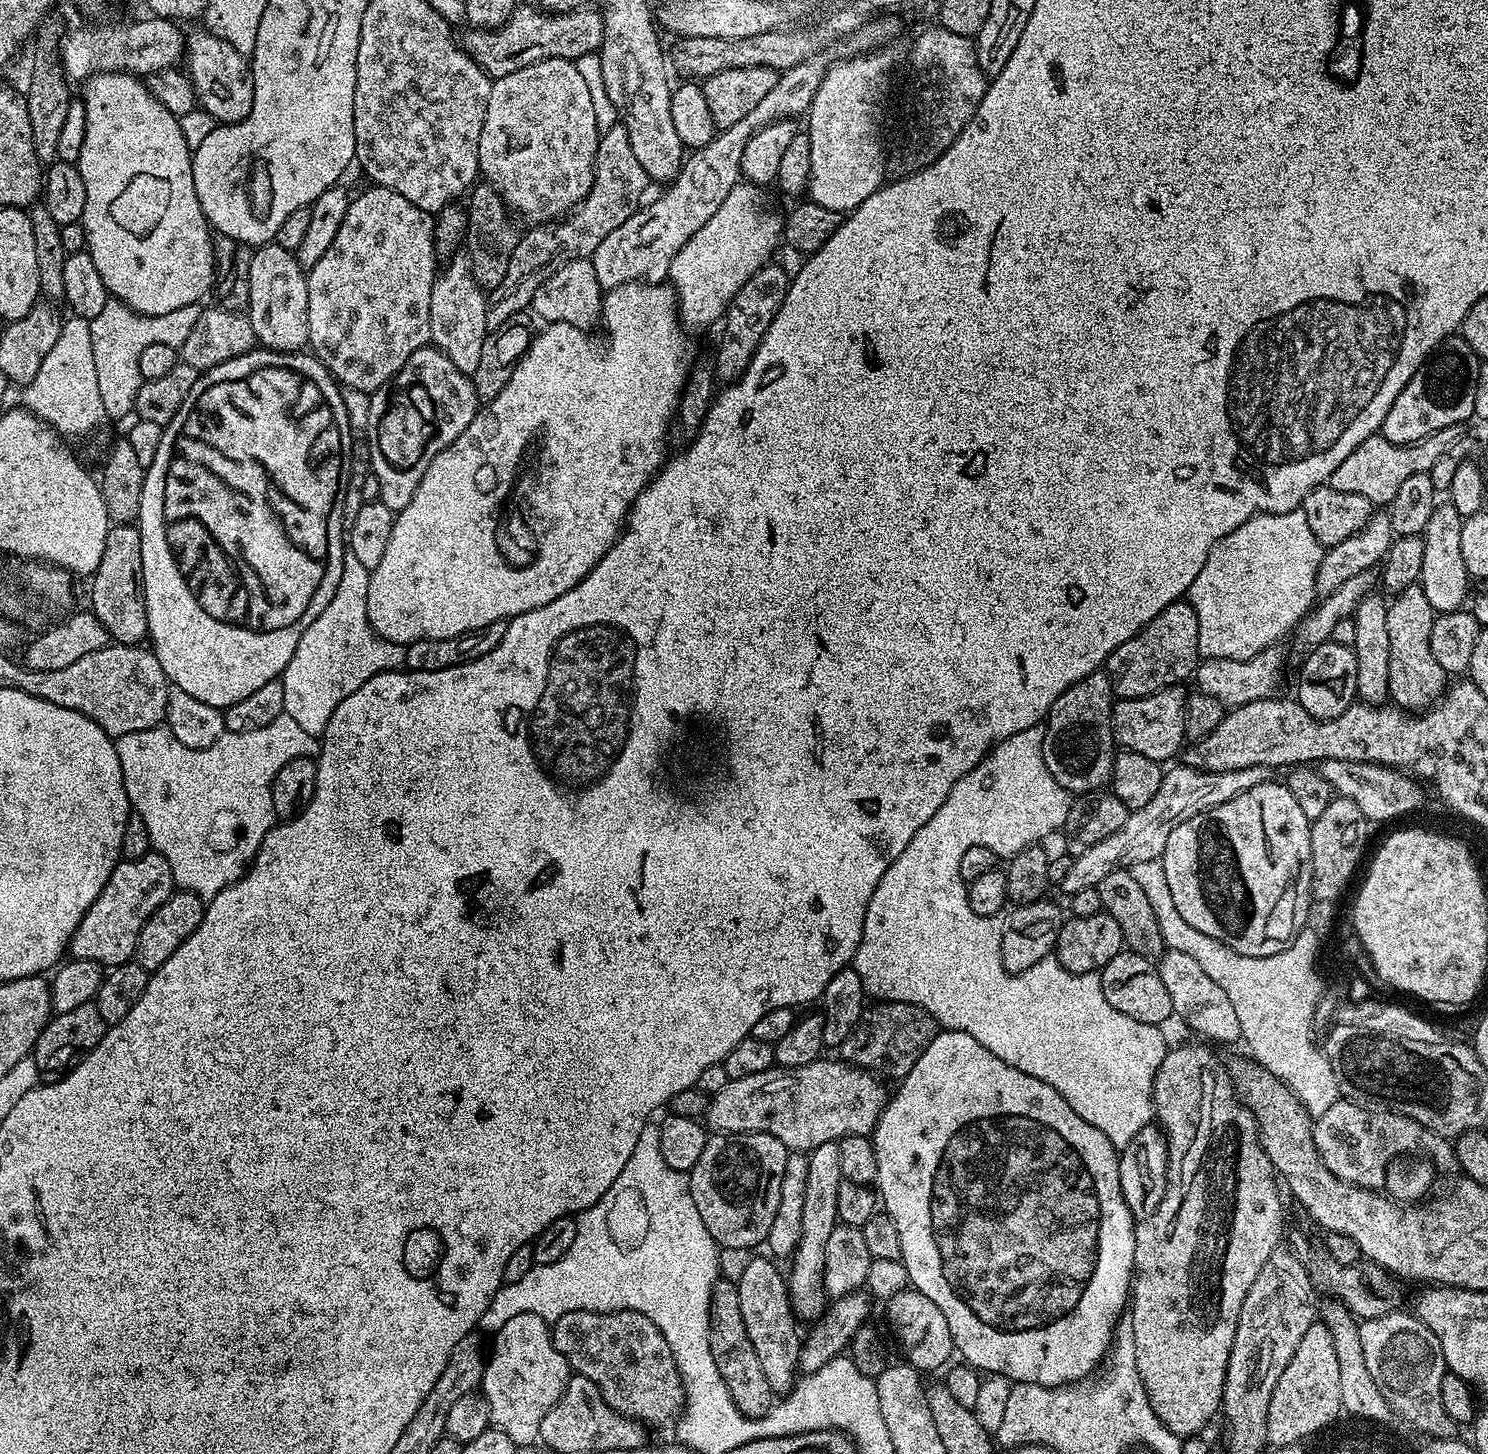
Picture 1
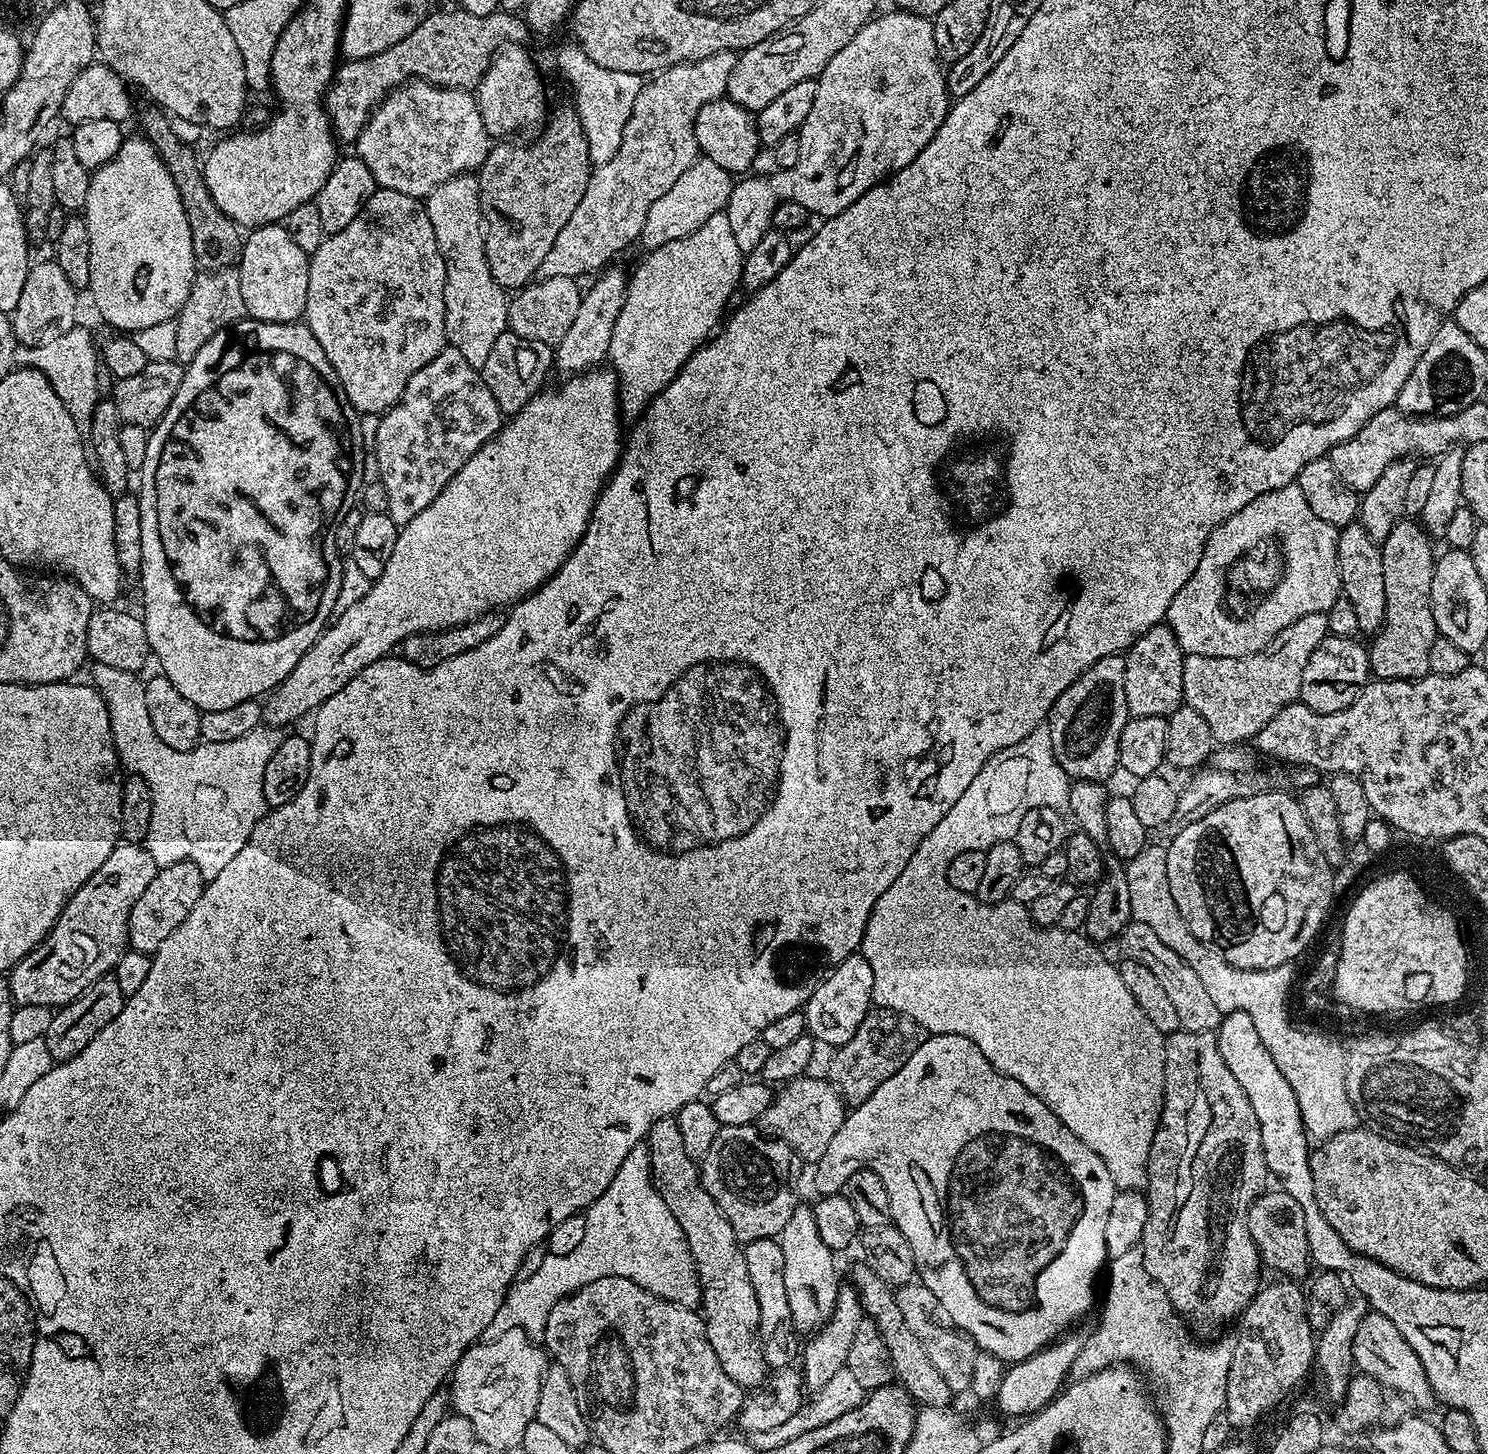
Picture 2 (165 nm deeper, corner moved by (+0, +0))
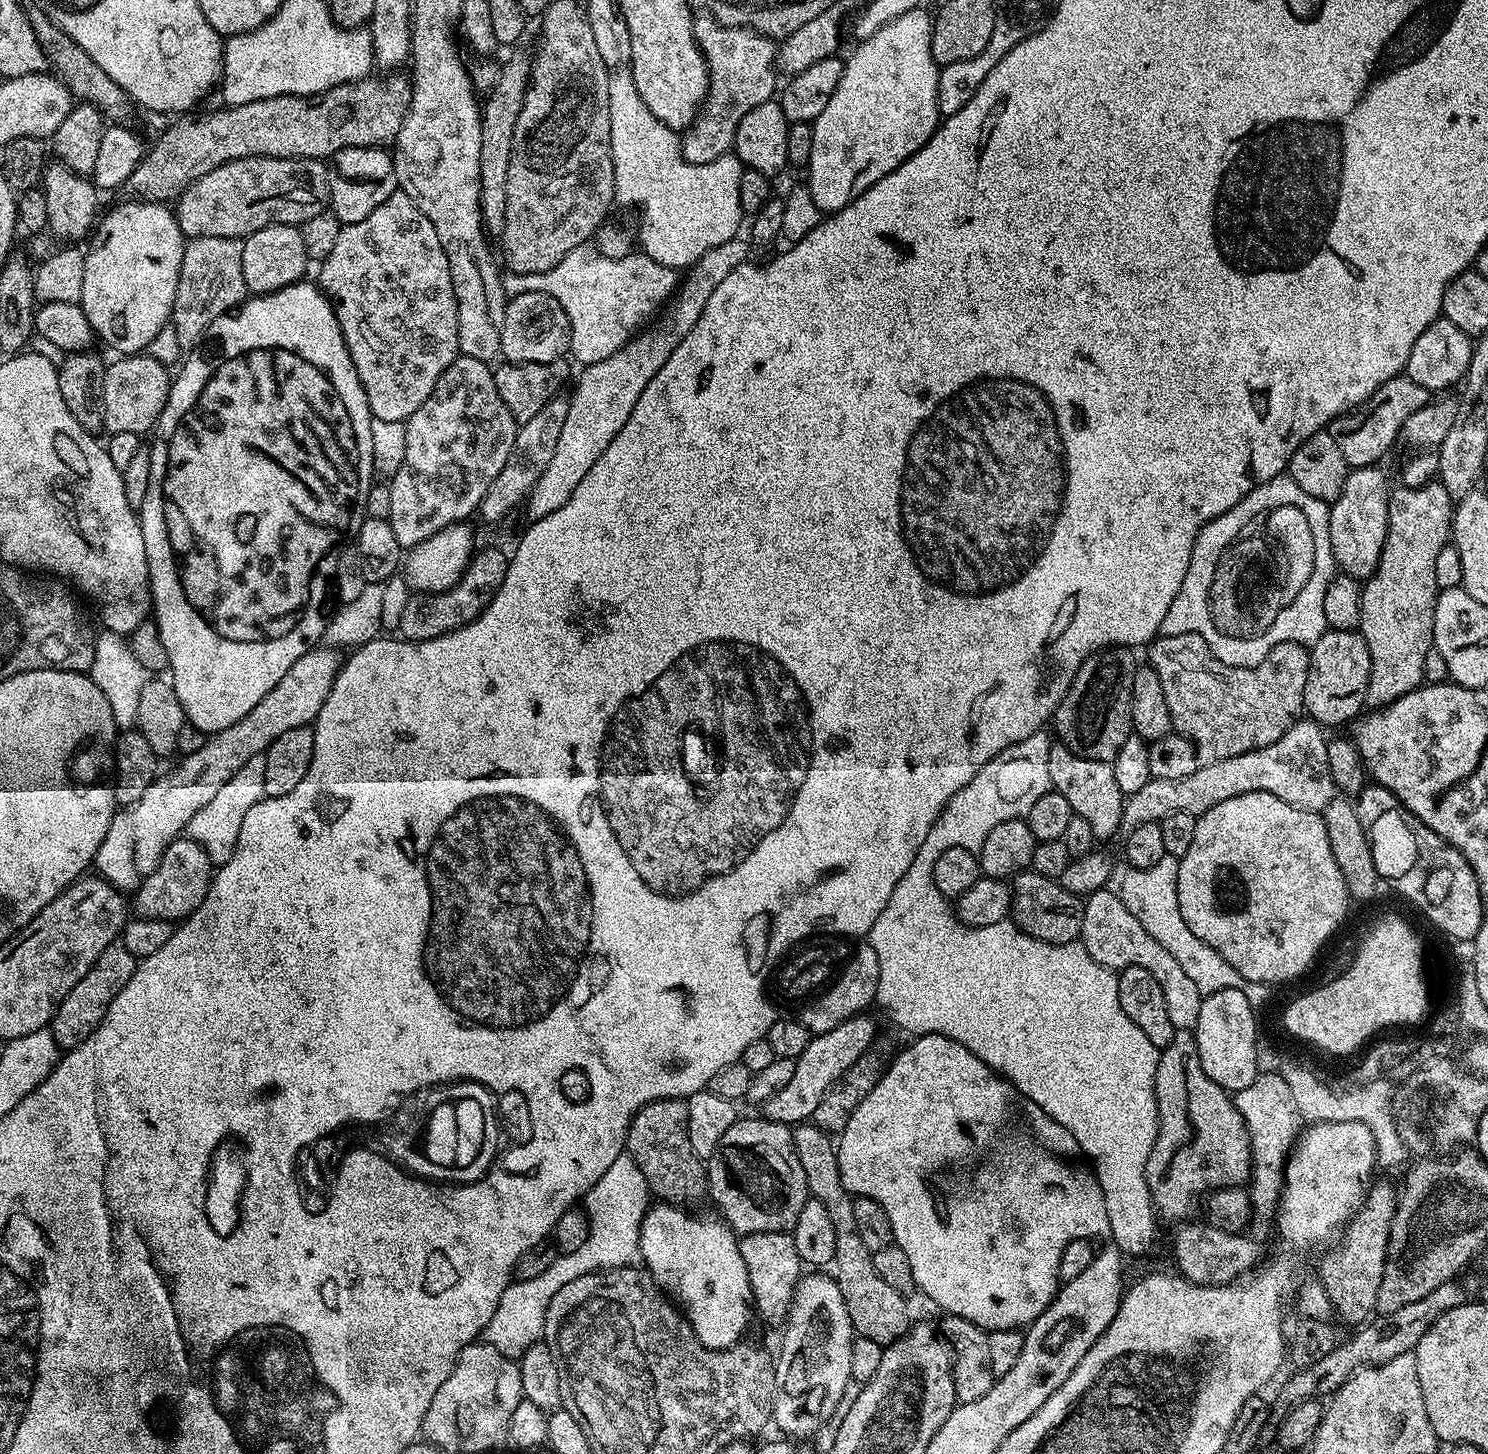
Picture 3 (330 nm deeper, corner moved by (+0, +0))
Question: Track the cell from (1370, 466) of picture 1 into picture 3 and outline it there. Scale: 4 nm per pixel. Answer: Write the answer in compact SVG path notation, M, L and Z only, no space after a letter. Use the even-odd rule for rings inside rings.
M1406 374L1390 378L1378 388L1365 404L1355 411L1345 412L1333 420L1330 431L1334 442L1342 450L1342 458L1346 458L1349 469L1370 468L1381 463L1380 459L1400 440L1402 426L1406 426L1406 418L1417 413L1428 404L1430 393L1426 386L1418 386Z

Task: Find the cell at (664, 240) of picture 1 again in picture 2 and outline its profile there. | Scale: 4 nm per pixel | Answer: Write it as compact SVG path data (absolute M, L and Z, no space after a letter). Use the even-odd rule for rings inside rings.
M611 268L601 271L595 277L597 280L586 288L580 298L578 318L574 318L570 330L566 330L560 343L555 345L554 368L557 373L561 372L561 377L575 378L581 372L595 369L607 361L610 338L614 334L614 322L618 322L618 316L622 314L622 306L626 302L630 283L627 275L623 276L618 269Z

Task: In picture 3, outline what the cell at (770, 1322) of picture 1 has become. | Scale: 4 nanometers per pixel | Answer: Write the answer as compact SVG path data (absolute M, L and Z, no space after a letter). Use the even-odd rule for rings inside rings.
M763 1232L740 1236L740 1253L746 1262L746 1274L750 1278L752 1304L755 1315L768 1324L783 1325L794 1298L794 1290L802 1275L798 1249L794 1246L791 1232Z

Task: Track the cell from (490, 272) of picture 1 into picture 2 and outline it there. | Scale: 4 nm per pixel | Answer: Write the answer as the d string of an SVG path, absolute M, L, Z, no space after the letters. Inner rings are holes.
M571 103L564 104L561 108L553 107L540 134L533 144L493 143L489 147L487 158L478 169L486 258L490 262L490 274L494 274L500 287L505 290L519 290L539 273L542 258L546 258L554 242L558 242L562 226L566 226L566 222L570 222L573 214L583 205L586 186L592 177L594 165L586 134L580 115Z

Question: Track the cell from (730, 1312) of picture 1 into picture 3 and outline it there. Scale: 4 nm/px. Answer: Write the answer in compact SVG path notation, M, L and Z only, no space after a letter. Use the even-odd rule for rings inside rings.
M666 1098L643 1104L634 1114L628 1127L627 1155L638 1162L646 1174L649 1193L657 1201L677 1206L692 1206L708 1191L705 1161L694 1154L688 1137L688 1101L684 1098Z

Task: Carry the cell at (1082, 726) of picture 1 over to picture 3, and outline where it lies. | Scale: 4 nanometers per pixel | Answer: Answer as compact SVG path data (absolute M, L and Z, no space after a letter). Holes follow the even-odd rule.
M1101 648L1082 662L1070 690L1056 708L1054 725L1059 743L1082 758L1113 761L1132 731L1132 691L1138 667L1137 653L1130 648Z

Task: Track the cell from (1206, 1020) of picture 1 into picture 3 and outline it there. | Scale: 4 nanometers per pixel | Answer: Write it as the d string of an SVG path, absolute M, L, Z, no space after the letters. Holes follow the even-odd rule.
M1111 887L1099 888L1084 900L1079 943L1083 944L1094 962L1107 968L1119 970L1142 966L1142 970L1150 970L1150 974L1158 978L1158 986L1162 986L1162 998L1166 998L1170 1022L1174 1022L1178 1030L1195 1029L1204 996L1198 986L1194 986L1194 981L1183 972L1182 966L1178 966L1178 961L1159 942L1154 942L1150 934L1146 934L1142 922L1138 922L1138 918L1126 910L1122 898Z

